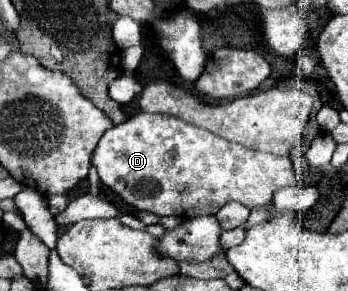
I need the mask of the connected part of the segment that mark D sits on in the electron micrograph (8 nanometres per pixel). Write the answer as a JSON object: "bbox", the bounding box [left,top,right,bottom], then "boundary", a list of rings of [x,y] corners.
{"bbox":[92,112,298,218],"boundary":[[[138,112],[128,122],[110,128],[98,142],[92,154],[92,166],[98,170],[100,182],[114,190],[126,204],[152,212],[156,216],[192,218],[216,214],[228,202],[240,202],[246,208],[270,208],[272,194],[284,186],[296,186],[298,178],[290,158],[280,158],[260,150],[232,144],[210,130],[188,124],[176,116]]]}

